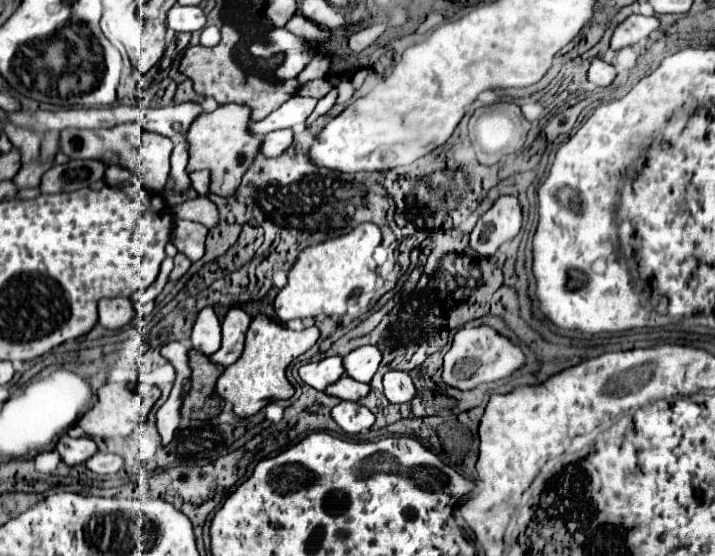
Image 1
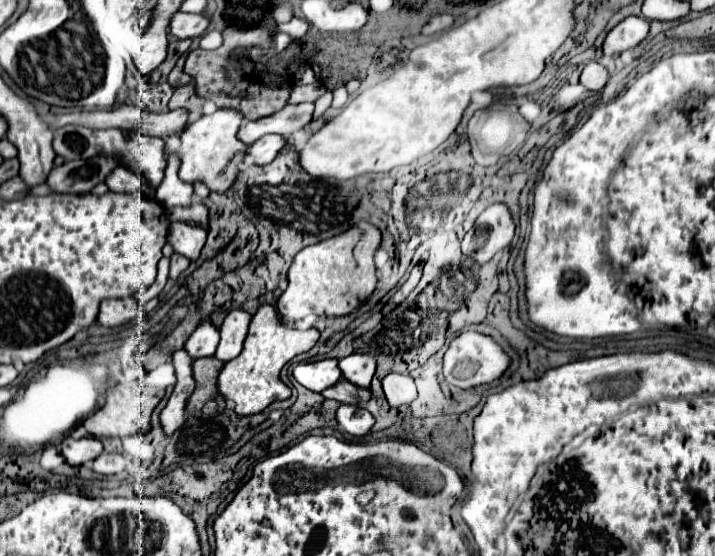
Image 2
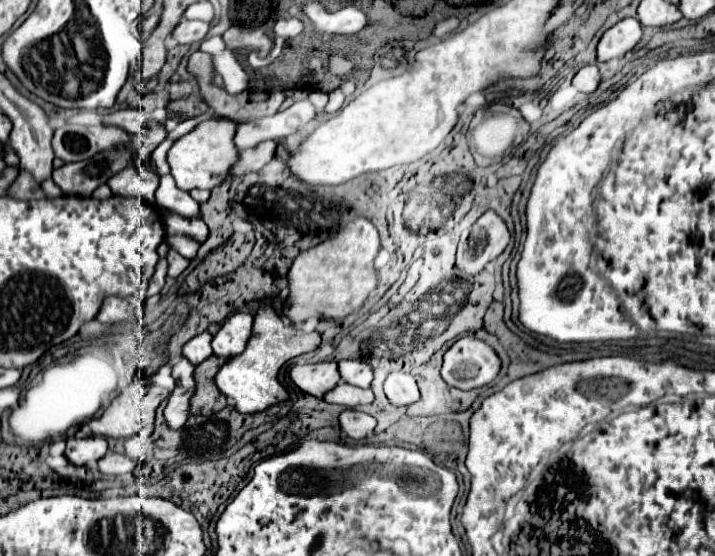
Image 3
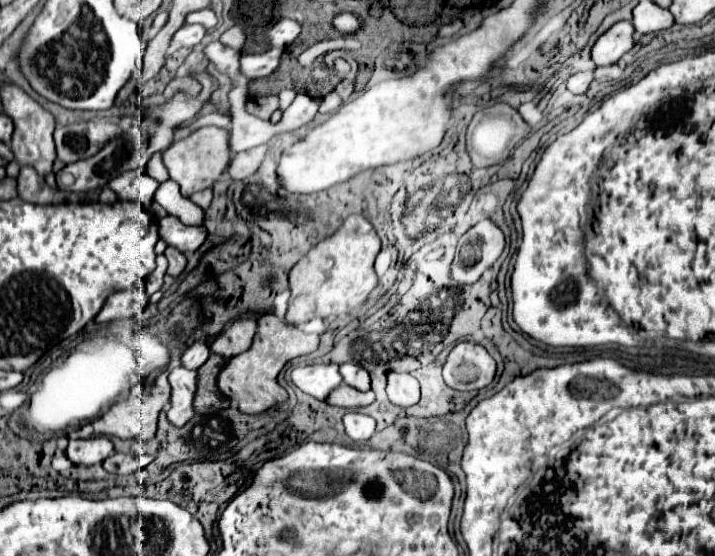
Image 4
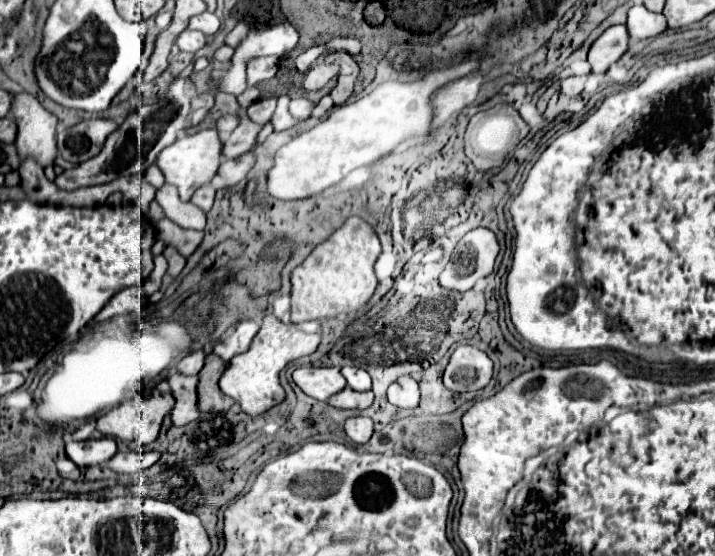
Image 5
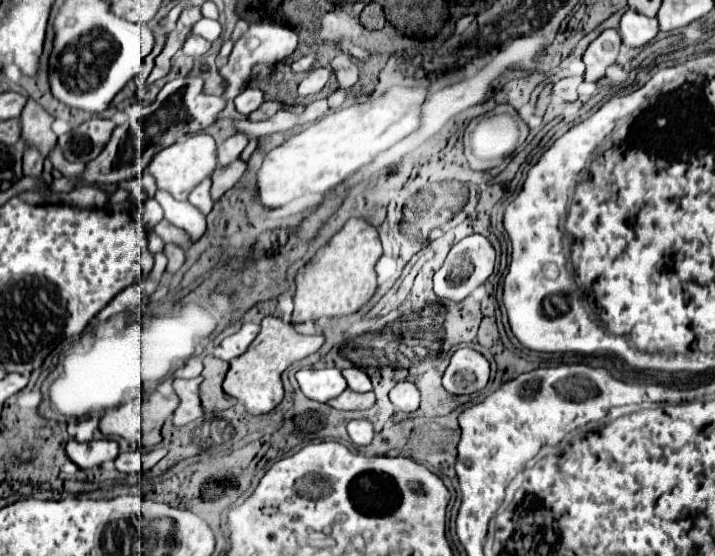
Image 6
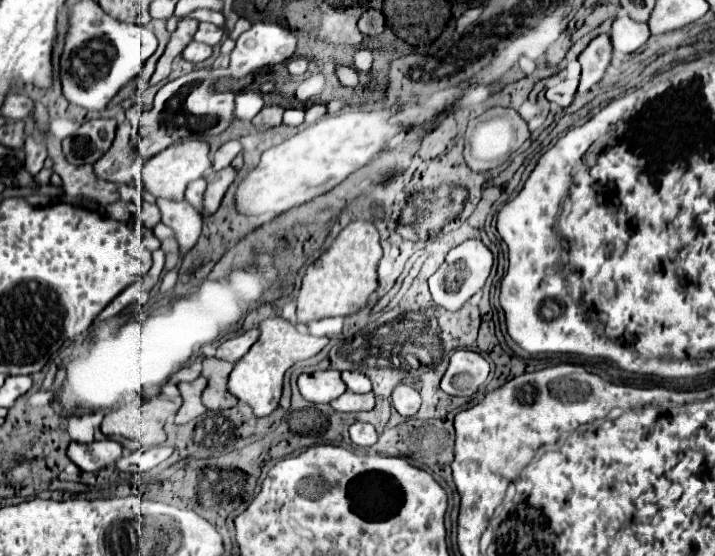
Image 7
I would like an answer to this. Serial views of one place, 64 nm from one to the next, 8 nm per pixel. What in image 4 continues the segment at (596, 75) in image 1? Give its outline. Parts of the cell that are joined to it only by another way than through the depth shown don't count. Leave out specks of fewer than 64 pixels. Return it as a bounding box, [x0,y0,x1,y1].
[570,72,592,94]

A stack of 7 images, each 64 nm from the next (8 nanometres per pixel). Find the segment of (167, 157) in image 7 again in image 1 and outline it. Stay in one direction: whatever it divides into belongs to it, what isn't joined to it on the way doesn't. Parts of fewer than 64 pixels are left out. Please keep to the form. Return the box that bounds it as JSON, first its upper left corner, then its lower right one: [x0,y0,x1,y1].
[186,104,262,196]

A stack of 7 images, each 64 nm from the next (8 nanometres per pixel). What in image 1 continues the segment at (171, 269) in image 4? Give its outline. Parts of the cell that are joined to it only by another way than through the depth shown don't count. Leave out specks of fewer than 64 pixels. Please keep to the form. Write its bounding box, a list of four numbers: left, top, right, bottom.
[170,254,190,280]

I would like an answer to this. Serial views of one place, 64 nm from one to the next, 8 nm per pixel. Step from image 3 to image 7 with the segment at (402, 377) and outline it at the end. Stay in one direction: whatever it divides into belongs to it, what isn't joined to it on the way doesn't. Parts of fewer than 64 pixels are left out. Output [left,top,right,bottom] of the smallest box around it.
[392,384,420,418]

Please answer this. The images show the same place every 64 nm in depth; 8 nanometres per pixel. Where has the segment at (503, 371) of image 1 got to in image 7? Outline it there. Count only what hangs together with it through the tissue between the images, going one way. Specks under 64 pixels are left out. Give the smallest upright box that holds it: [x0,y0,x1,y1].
[442,350,488,396]

